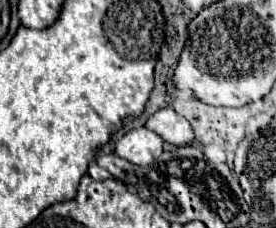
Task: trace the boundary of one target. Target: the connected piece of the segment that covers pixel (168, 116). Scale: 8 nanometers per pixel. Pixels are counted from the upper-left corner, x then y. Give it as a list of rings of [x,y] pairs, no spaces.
[[[173,108],[157,110],[145,126],[155,134],[159,134],[165,142],[175,146],[187,146],[195,142],[195,132],[191,130],[191,124]]]

